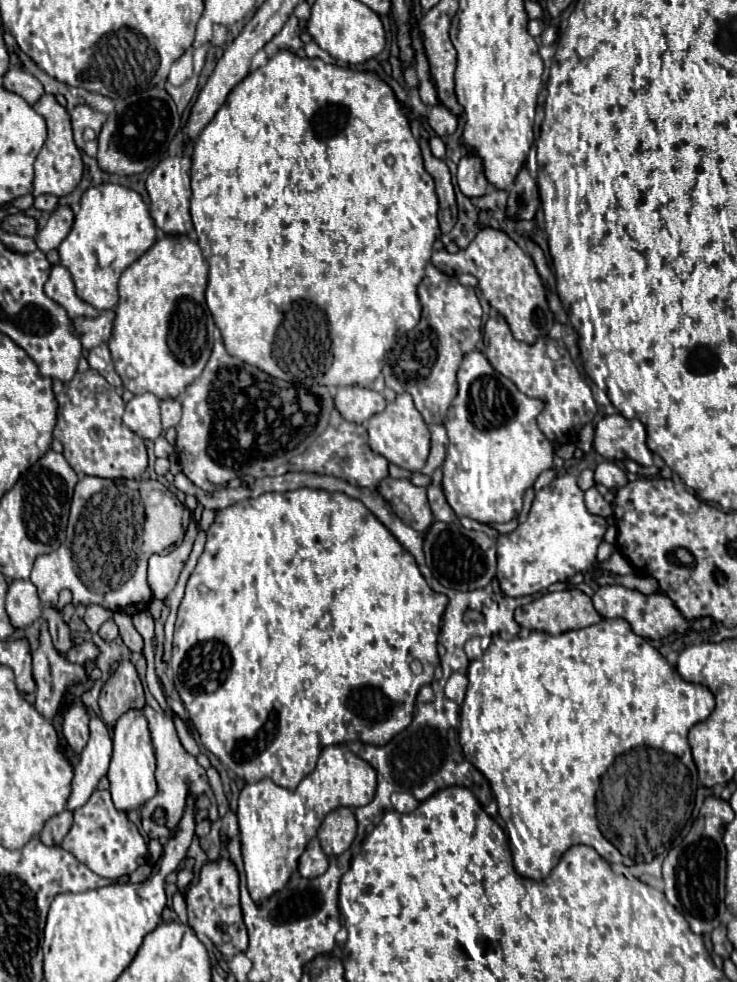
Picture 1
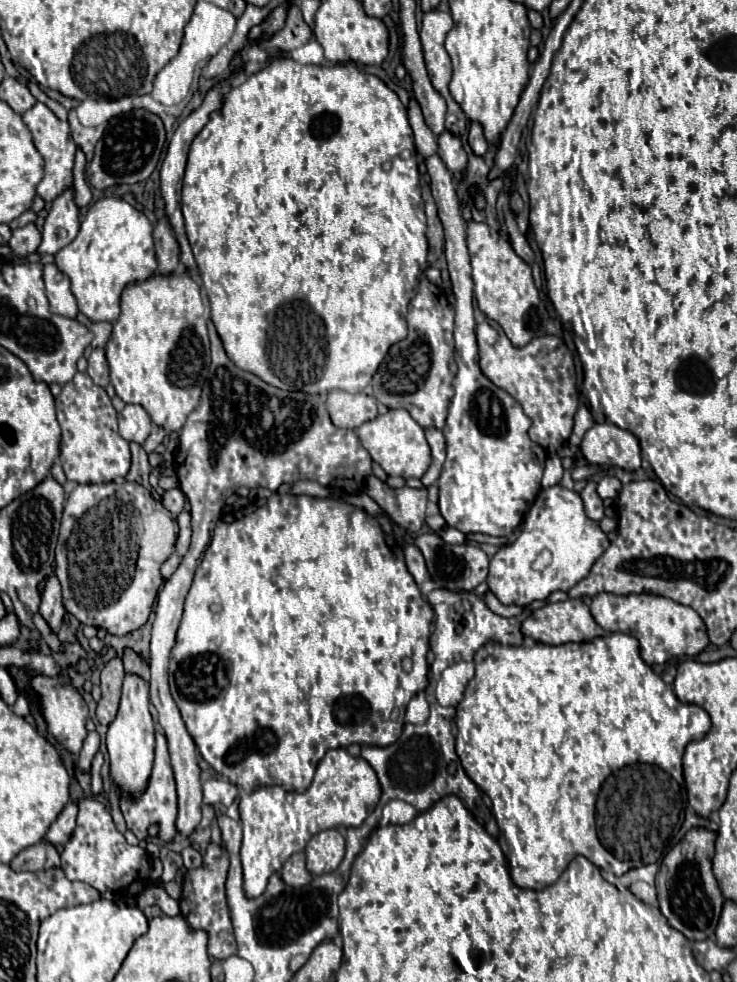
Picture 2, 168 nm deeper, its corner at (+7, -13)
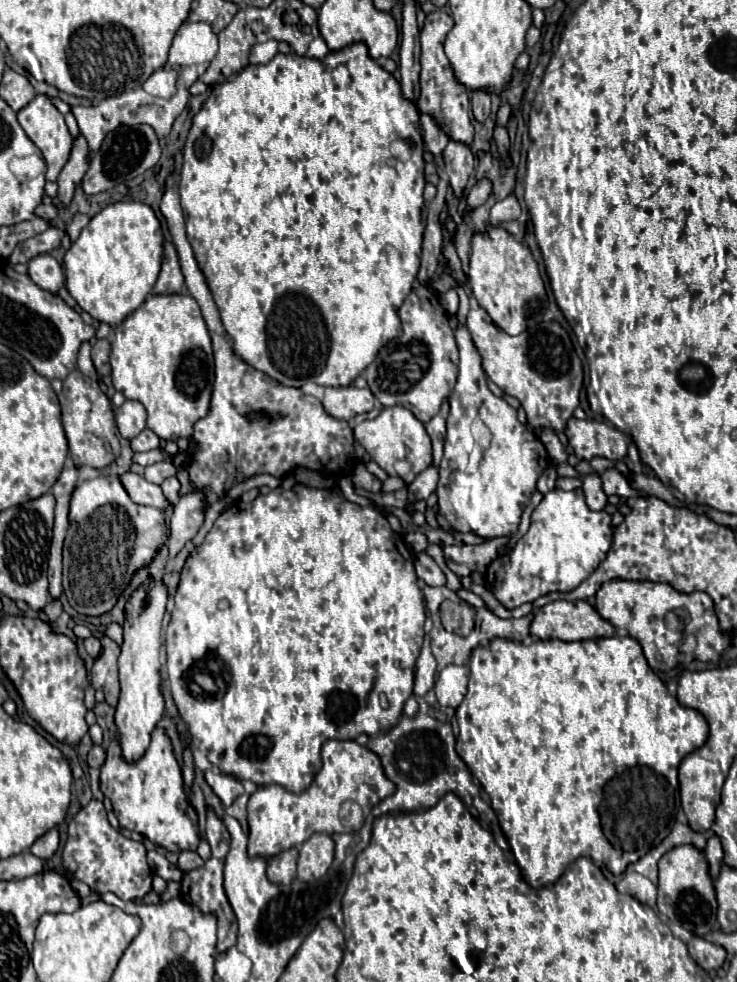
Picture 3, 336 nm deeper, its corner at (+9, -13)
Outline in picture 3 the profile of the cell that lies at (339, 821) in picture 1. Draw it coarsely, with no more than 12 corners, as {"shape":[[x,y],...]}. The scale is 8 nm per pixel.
{"shape":[[312,834],[300,846],[296,878],[322,878],[334,858],[332,838]]}

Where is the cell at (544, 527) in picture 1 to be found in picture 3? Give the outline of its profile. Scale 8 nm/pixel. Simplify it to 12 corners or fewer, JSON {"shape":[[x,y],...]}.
{"shape":[[550,490],[486,570],[516,608],[570,592],[606,558],[612,516]]}

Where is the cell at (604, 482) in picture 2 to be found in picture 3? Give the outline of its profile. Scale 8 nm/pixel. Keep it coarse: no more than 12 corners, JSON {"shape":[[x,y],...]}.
{"shape":[[608,468],[600,474],[604,492],[624,498],[637,497],[628,480],[616,470]]}

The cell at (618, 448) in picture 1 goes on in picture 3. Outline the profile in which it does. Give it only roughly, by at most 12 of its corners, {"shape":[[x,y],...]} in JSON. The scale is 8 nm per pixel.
{"shape":[[570,418],[566,438],[580,460],[622,460],[624,432]]}

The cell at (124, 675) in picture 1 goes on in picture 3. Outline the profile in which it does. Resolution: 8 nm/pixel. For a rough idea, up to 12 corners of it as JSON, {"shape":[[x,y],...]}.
{"shape":[[102,638],[102,654],[90,670],[94,688],[104,688],[106,702],[120,696],[120,646]]}

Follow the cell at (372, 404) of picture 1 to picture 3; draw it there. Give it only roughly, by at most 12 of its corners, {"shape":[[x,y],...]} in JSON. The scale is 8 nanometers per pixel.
{"shape":[[328,386],[330,416],[352,420],[374,408],[368,388]]}

